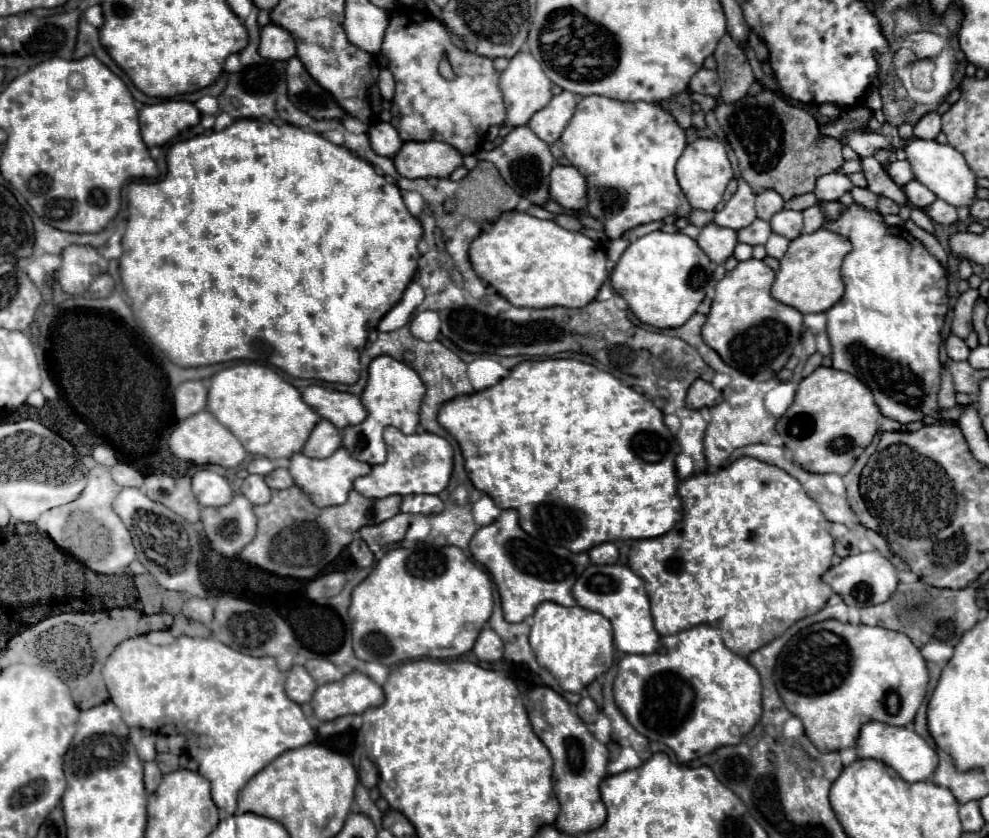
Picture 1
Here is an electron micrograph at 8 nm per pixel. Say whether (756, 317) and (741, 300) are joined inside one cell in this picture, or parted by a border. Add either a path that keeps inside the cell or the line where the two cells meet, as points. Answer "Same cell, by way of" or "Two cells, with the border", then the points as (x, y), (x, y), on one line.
Same cell, by way of (752, 316)

